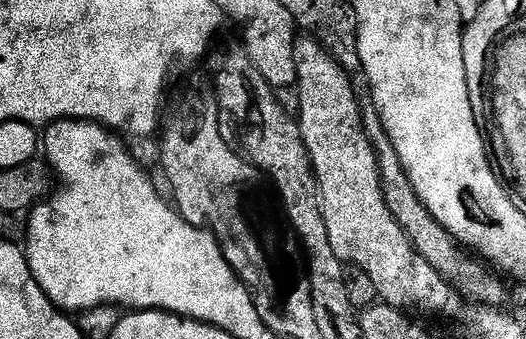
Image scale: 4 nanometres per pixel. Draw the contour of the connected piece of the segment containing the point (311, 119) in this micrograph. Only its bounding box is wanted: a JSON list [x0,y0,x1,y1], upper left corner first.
[294,35,466,317]

